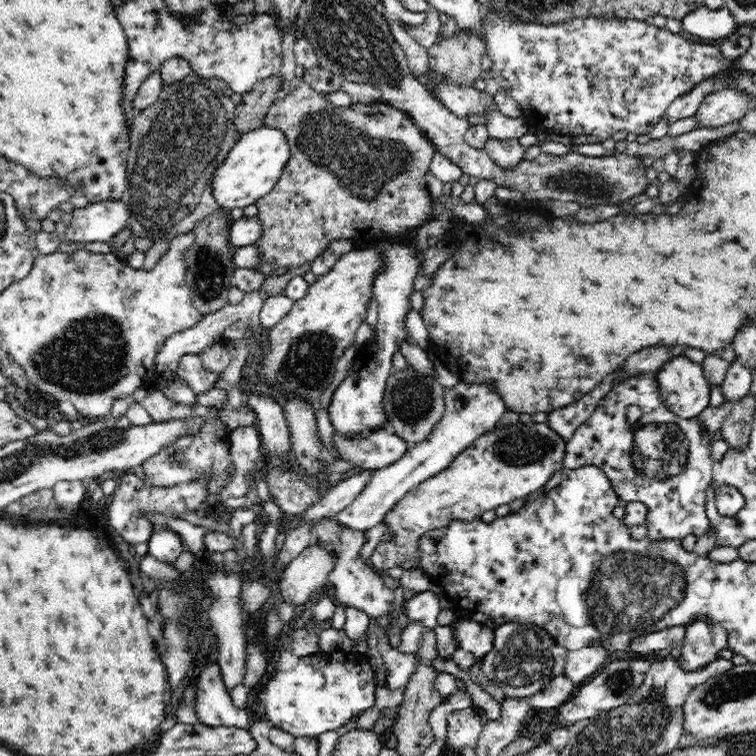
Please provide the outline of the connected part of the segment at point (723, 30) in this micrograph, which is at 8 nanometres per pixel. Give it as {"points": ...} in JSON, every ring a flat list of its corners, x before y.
{"points":[[706,5,701,6,681,22,684,31,704,41,726,39,740,32,737,20,726,6,718,10,711,10]]}

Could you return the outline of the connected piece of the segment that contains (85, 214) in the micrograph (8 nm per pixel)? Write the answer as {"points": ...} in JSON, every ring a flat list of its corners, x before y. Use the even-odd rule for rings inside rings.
{"points":[[122,199,88,203,84,208,76,208,72,214,72,222,66,228,67,242,107,244,112,236,126,230,128,224,128,207]]}

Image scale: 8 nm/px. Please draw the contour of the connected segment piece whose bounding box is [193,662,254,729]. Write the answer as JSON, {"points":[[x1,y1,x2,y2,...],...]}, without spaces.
{"points":[[218,663,204,665,196,680,196,702,193,708,198,722,210,727,250,728,254,720,251,711,234,706]]}

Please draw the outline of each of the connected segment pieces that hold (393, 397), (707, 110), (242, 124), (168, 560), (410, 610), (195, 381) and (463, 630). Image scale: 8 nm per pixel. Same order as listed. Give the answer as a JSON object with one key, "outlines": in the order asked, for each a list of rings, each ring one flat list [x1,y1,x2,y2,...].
{"outlines":[[[410,365,404,370,392,370,386,384,384,406,382,406,390,421,390,431,410,445,426,441,428,434,444,414,444,390,445,388,435,378,429,376,425,378]],[[730,88,708,94,697,108,695,122,700,128,720,128,720,126,726,126,730,122,741,120,743,116,746,116,746,113,752,112,751,100,749,99,746,98,746,95]],[[281,76,270,77,258,82,253,90,242,96,241,104,237,106,234,125,240,134,256,130,262,126,269,108,276,101,276,94,283,85]],[[160,527,154,530,153,536,147,544,148,554,154,559,172,566,179,560,179,557,185,550,181,537,178,534]],[[424,591,416,593,410,600,405,601,403,610,409,622,419,622,424,629,435,630,438,626,437,616,442,608,434,592]],[[184,354,178,362,176,376,184,379,188,386,196,393,208,392,216,388,216,380,220,379,220,373,212,374,203,367,201,358,197,354]],[[456,618,451,622,456,633,457,648,468,650,478,659,494,647,494,631,484,623]]]}

